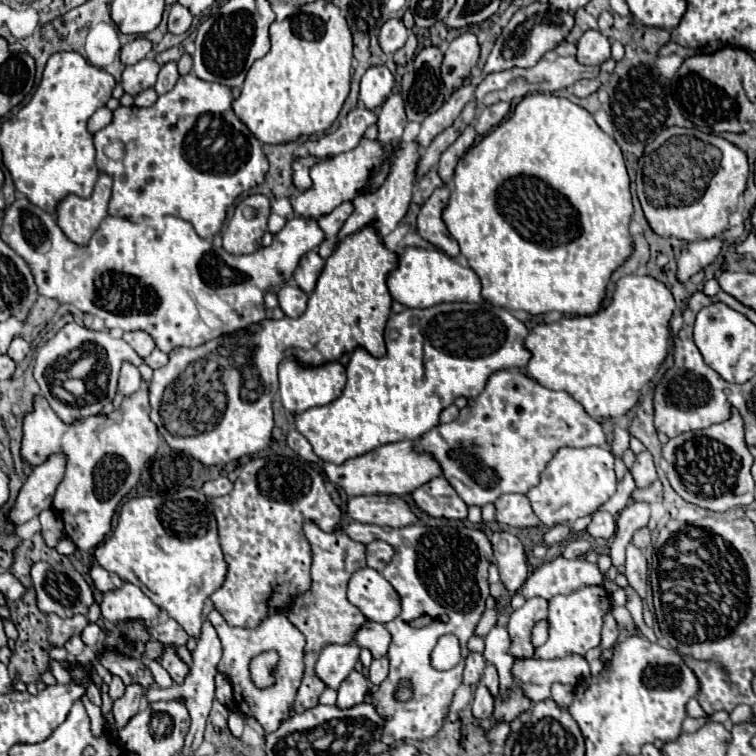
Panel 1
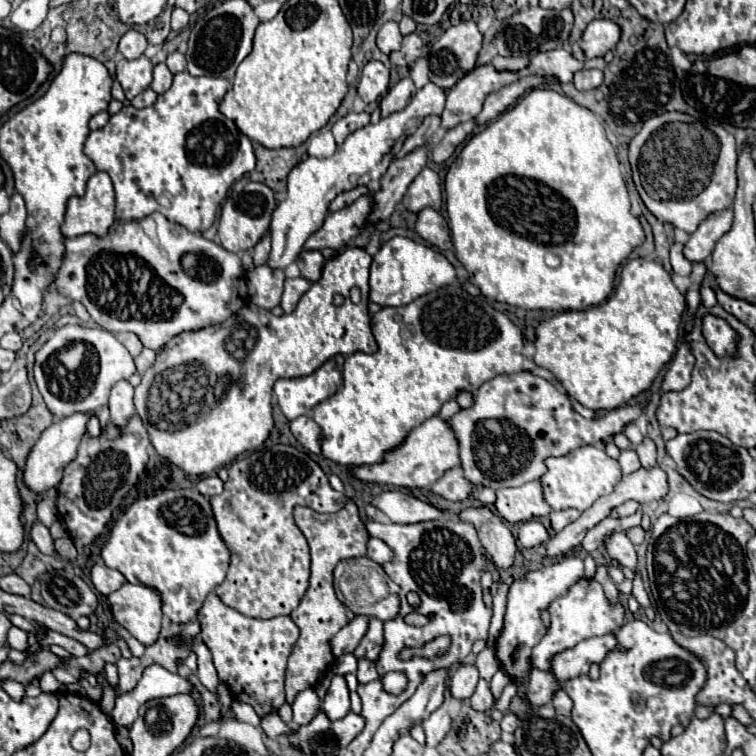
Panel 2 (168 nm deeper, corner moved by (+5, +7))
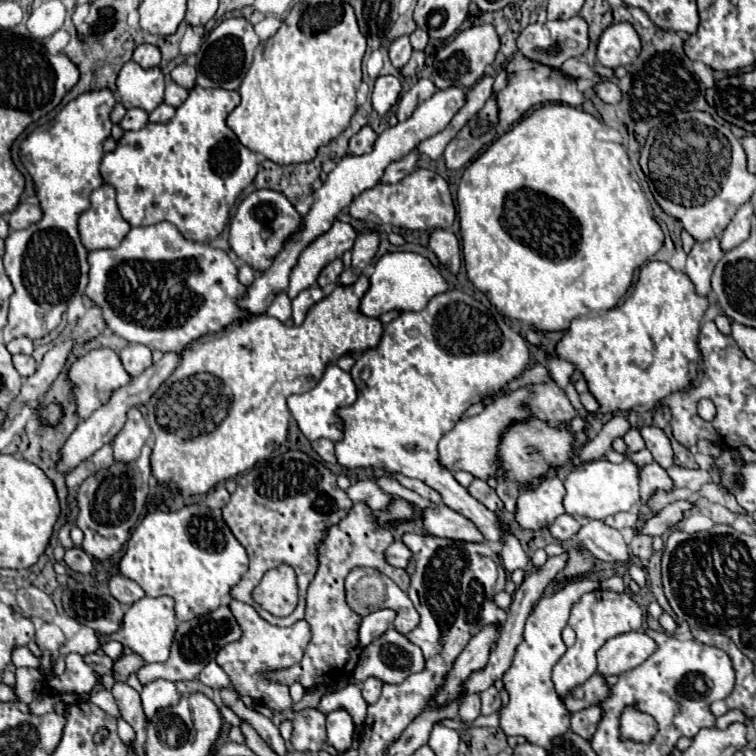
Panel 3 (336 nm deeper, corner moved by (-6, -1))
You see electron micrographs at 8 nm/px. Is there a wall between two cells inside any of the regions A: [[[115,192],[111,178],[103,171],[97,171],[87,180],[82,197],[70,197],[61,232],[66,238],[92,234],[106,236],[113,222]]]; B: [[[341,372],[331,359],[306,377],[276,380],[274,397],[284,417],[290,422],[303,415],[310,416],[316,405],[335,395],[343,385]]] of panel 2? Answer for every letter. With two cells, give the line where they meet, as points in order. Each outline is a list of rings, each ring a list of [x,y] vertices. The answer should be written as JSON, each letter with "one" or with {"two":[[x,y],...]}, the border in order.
{"A":"one","B":"one"}

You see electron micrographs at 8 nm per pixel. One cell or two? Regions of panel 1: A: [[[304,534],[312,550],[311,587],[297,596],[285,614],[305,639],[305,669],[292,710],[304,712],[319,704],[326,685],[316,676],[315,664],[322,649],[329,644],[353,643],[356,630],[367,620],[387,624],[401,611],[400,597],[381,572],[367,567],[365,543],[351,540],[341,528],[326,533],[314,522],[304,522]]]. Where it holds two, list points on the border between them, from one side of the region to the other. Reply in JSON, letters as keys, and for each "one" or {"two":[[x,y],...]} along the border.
{"A":{"two":[[366,567],[363,566],[358,569],[349,578],[346,587],[346,597],[367,619]]}}

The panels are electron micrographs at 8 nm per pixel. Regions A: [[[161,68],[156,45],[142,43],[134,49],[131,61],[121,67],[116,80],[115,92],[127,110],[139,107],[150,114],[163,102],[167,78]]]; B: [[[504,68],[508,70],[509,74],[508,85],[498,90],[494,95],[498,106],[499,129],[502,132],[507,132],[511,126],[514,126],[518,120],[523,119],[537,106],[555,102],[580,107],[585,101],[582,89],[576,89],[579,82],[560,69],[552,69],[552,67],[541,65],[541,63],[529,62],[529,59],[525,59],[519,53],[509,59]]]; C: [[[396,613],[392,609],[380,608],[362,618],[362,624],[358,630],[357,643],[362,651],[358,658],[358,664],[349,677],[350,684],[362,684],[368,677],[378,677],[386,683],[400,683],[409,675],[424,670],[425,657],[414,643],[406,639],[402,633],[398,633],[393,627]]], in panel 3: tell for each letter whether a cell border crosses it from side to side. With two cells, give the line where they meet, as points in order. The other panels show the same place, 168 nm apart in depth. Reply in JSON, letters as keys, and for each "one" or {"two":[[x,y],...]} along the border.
{"A":{"two":[[131,60],[145,68],[156,65],[160,66]]},"B":"one","C":{"two":[[392,626],[377,637],[362,648]]}}

